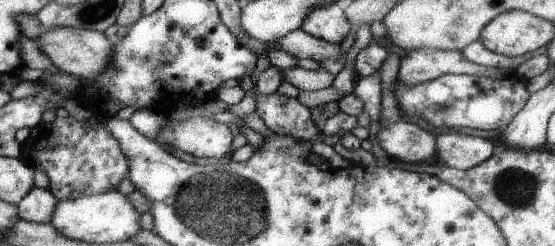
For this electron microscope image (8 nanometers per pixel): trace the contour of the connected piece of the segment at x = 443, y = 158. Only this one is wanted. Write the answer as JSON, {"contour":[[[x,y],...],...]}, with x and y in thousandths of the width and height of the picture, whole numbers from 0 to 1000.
{"contour":[[[822,545],[784,557],[786,642],[805,679],[841,691],[892,618],[892,581],[870,561]]]}

